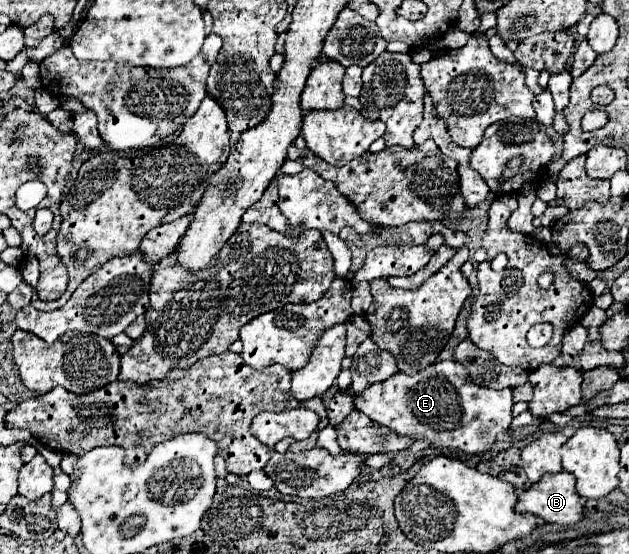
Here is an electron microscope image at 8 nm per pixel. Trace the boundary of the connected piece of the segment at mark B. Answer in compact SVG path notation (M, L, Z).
M567 471L543 475L539 483L519 495L515 511L537 515L545 523L579 523L583 519L583 503L575 491L575 477Z

